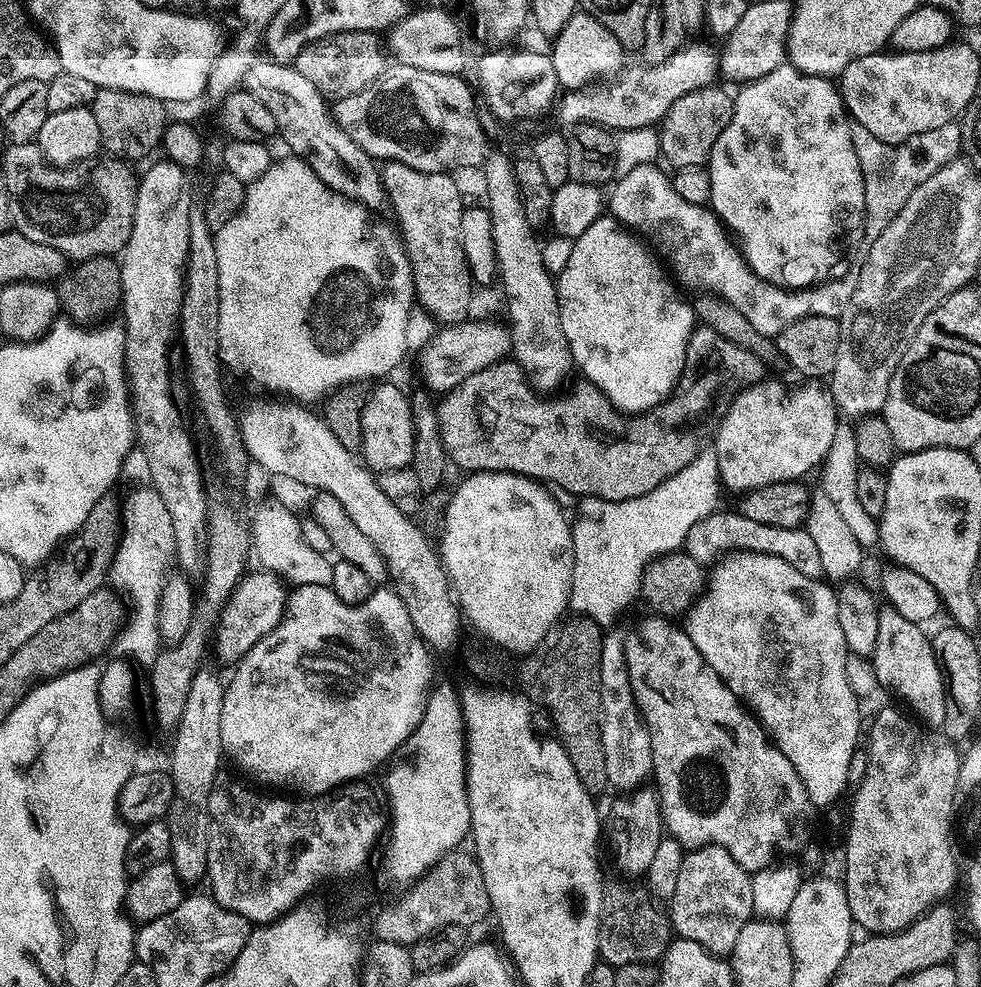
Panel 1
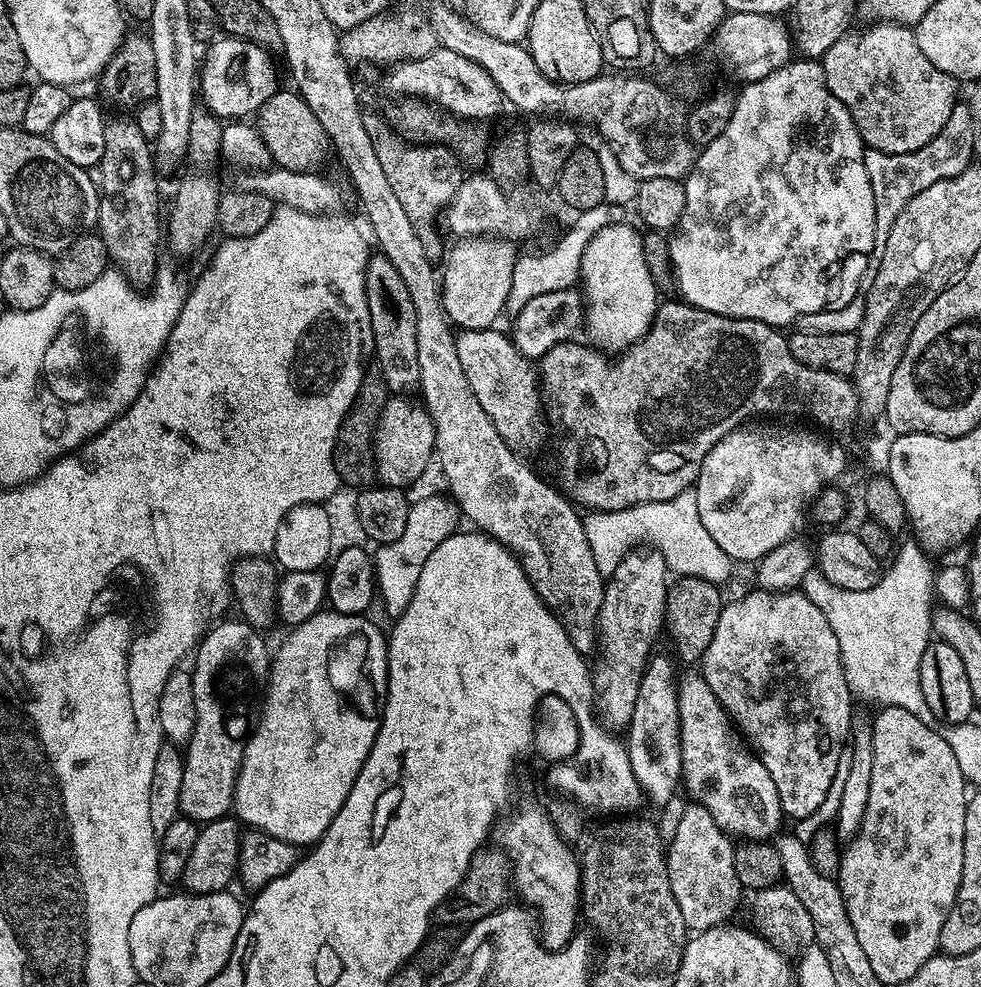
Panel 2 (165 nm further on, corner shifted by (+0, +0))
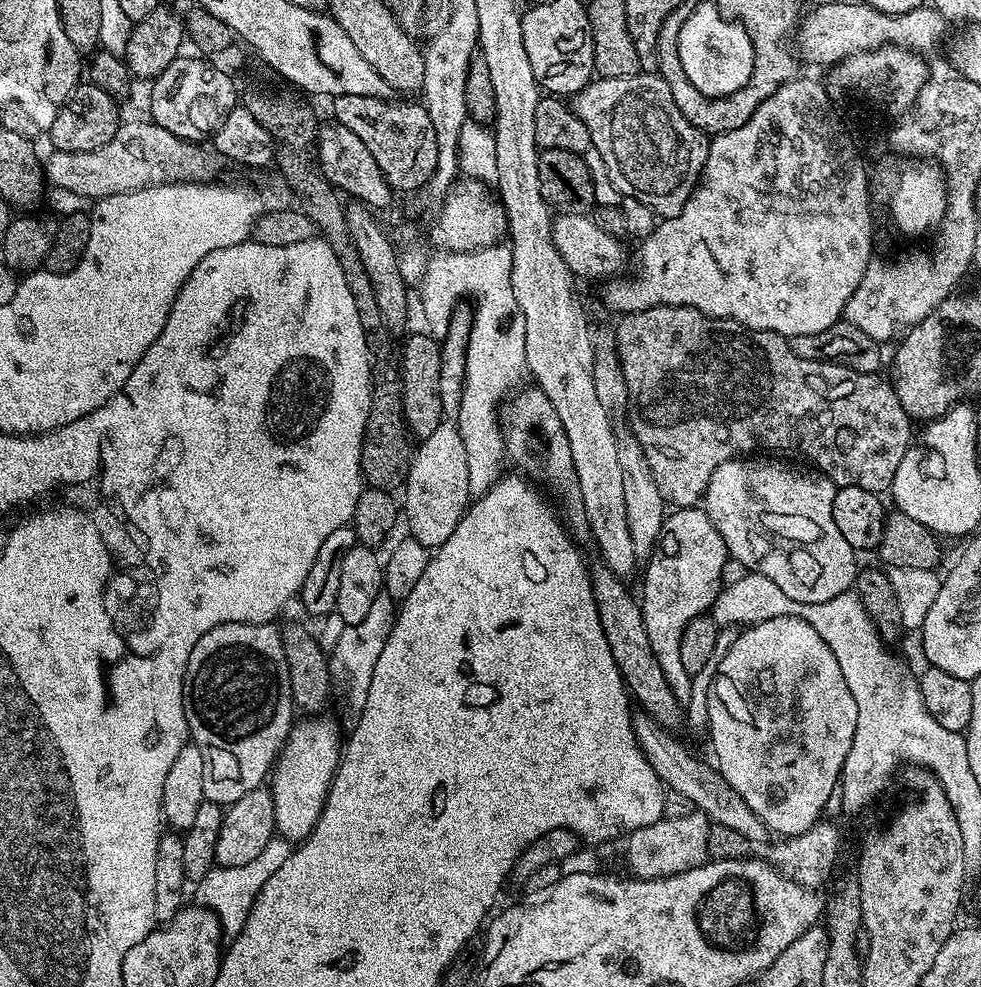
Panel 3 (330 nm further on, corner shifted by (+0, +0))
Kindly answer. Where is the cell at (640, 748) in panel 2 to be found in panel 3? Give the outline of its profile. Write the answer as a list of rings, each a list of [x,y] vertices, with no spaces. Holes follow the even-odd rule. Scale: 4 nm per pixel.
[[[703,507],[676,508],[673,513],[665,519],[660,539],[646,561],[642,607],[654,658],[658,658],[670,690],[677,699],[686,702],[690,698],[692,674],[682,666],[683,632],[692,619],[705,615],[718,598],[725,585],[724,568],[730,557],[722,534]]]

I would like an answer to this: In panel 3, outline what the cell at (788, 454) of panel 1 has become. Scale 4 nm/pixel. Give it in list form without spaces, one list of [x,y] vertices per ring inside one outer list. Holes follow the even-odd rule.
[[[733,458],[722,462],[710,478],[702,501],[709,518],[726,542],[728,555],[742,562],[748,572],[757,572],[786,594],[793,605],[807,606],[830,602],[838,594],[849,591],[858,575],[857,553],[842,538],[838,525],[834,523],[834,498],[837,486],[830,477],[816,470],[803,472],[788,464],[775,464],[772,460],[756,458]]]

